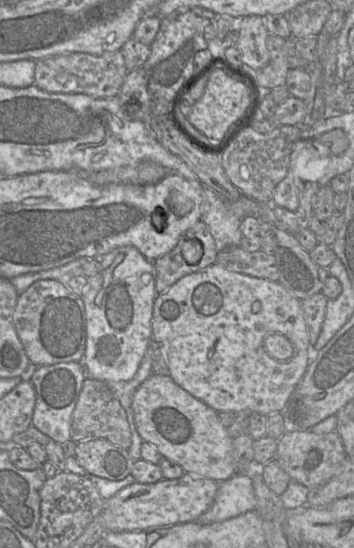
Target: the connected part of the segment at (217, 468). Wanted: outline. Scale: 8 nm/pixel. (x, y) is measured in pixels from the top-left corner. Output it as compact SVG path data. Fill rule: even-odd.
M152 374L134 392L132 409L134 422L141 438L152 444L168 460L178 463L186 473L216 482L230 479L236 474L233 465L233 439L218 417L218 413L177 385L170 375Z

